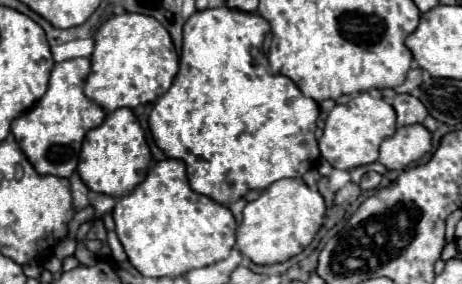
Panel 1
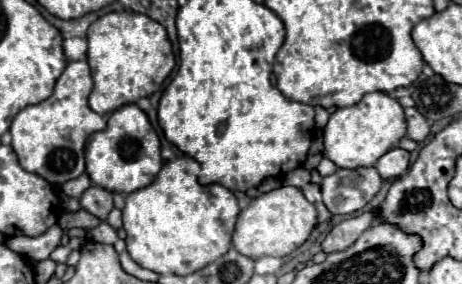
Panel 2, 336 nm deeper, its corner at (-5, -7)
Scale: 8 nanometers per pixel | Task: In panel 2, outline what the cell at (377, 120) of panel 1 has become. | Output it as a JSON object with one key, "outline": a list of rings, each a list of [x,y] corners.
{"outline":[[[376,91],[376,93],[368,93],[362,97],[360,103],[352,105],[352,107],[342,107],[336,109],[330,115],[328,125],[324,127],[324,153],[330,161],[334,161],[338,167],[342,169],[358,169],[358,167],[374,167],[376,161],[390,149],[394,149],[400,139],[406,135],[406,119],[404,119],[404,111],[400,107],[400,103],[396,99],[392,99],[390,95]]]}

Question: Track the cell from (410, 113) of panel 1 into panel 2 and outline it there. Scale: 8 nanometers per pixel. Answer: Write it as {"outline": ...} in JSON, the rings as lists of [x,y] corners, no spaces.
{"outline":[[[415,107],[406,109],[407,136],[414,141],[424,141],[430,133],[430,123],[426,121],[426,117],[422,113],[418,113]]]}

